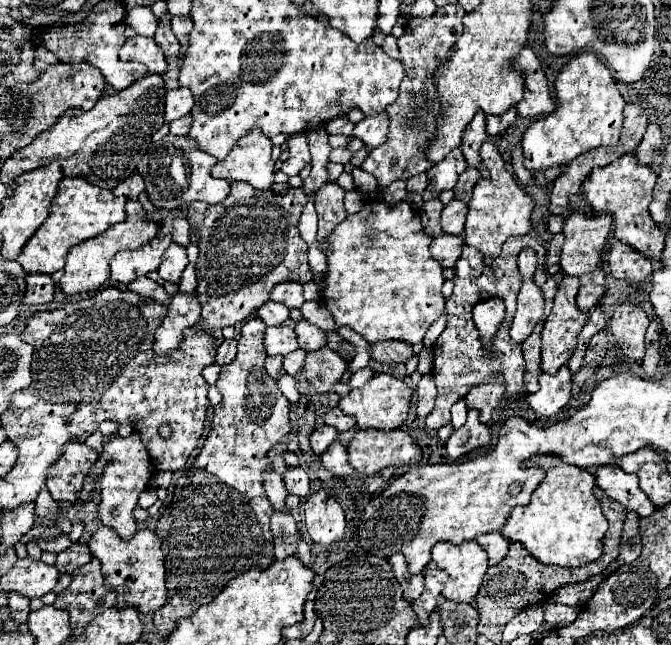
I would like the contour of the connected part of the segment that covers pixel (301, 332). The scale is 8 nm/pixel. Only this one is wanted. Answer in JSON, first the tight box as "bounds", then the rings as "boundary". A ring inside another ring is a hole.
{"bounds":[295,319,327,351],"boundary":[[[305,319],[295,323],[295,333],[297,333],[297,339],[299,339],[299,347],[303,351],[315,351],[315,349],[319,349],[327,343],[325,333]]]}

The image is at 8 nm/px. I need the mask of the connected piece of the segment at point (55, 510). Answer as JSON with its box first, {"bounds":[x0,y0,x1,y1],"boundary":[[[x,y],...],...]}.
{"bounds":[35,489,61,521],"boundary":[[[47,489],[39,491],[39,495],[37,495],[37,499],[35,499],[35,505],[37,505],[37,507],[35,507],[35,515],[37,515],[39,519],[55,521],[55,519],[61,515],[61,509],[59,509],[57,501],[51,499],[51,495],[49,495]]]}

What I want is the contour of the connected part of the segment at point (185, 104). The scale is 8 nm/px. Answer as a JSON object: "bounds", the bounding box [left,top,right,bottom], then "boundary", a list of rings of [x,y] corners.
{"bounds":[165,89,193,121],"boundary":[[[173,89],[173,91],[167,91],[165,95],[165,121],[173,121],[173,119],[179,119],[179,117],[185,117],[189,115],[193,107],[193,95],[189,89]]]}

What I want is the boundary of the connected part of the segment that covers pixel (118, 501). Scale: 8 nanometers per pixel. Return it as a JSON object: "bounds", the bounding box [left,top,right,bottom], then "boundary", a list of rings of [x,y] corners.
{"bounds":[97,431,151,539],"boundary":[[[135,431],[129,437],[113,435],[109,441],[103,443],[103,455],[109,455],[111,461],[105,465],[101,475],[101,501],[97,507],[99,519],[105,527],[111,527],[117,531],[121,539],[131,539],[137,531],[137,523],[133,519],[133,509],[137,505],[139,493],[149,485],[151,481],[151,457],[141,441],[141,435]]]}

